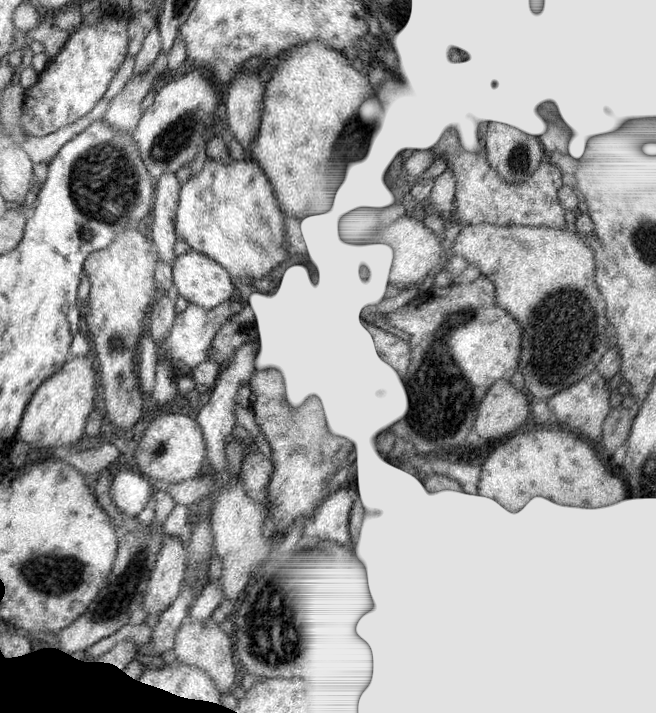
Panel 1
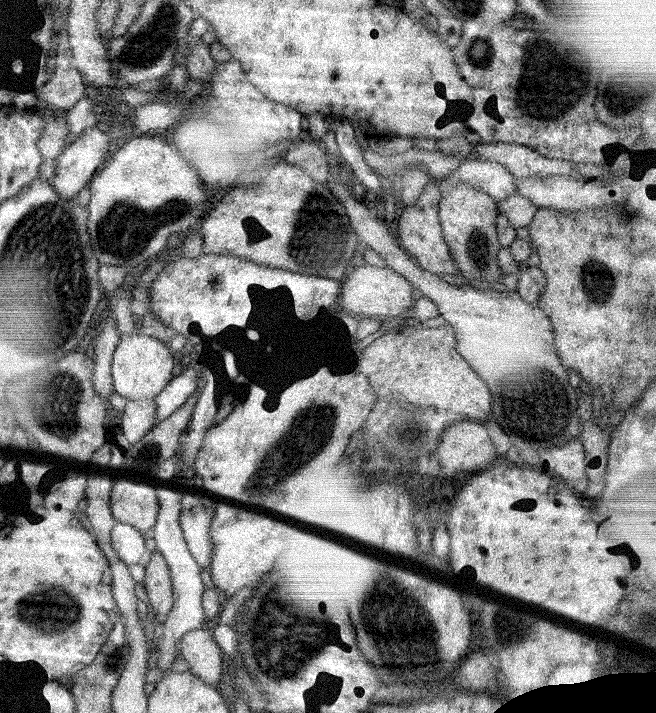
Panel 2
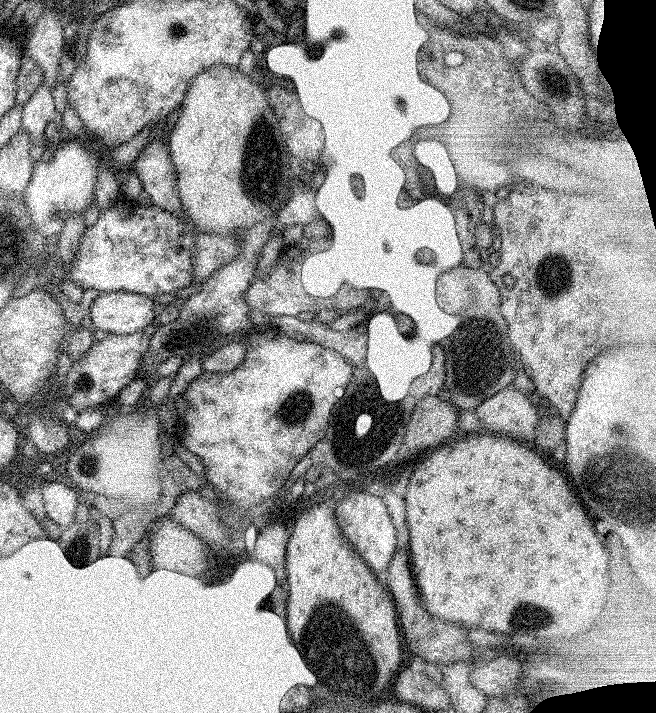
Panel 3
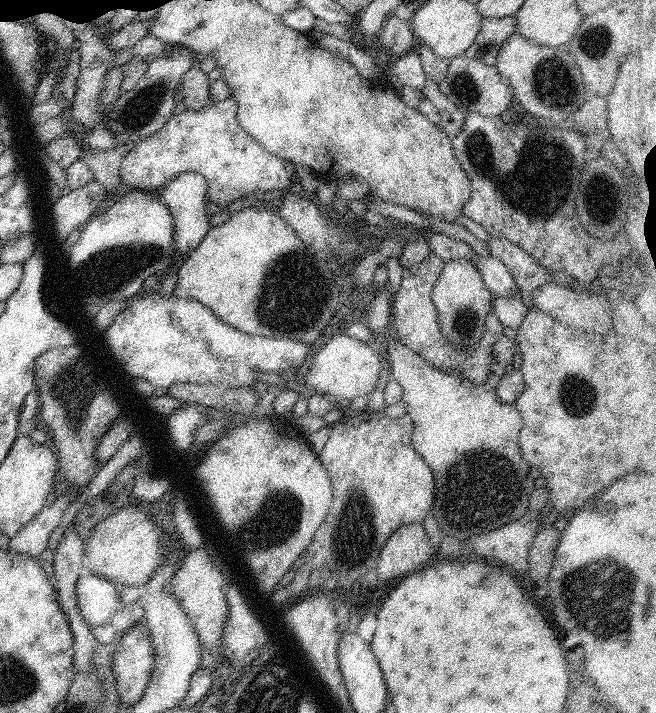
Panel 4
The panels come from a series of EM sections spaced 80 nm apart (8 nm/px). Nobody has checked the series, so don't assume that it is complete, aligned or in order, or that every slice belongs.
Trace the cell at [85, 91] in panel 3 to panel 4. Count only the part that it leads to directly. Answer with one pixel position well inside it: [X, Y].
[205, 140]

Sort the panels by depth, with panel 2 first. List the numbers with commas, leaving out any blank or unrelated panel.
2, 4, 1, 3

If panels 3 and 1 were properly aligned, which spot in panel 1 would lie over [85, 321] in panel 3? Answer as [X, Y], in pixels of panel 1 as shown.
[171, 280]

